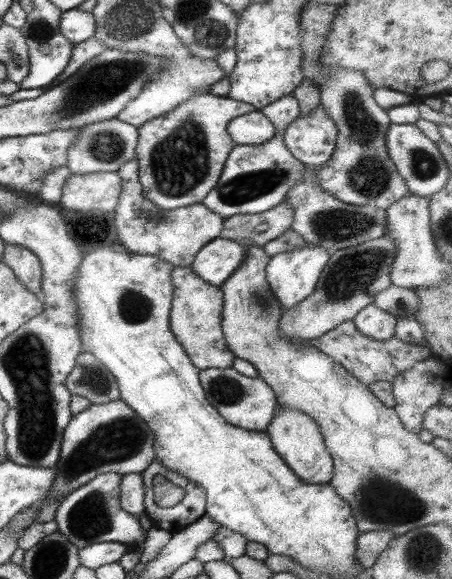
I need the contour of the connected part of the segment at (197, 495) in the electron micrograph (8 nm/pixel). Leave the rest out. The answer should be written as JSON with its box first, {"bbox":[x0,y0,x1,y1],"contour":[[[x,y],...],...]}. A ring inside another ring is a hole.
{"bbox":[140,460,205,533],"contour":[[[153,460],[143,472],[140,472],[140,476],[144,486],[144,512],[157,528],[168,533],[179,532],[204,515],[205,491],[195,483],[183,478],[179,473],[169,470],[163,467],[159,461]],[[157,475],[165,477],[167,481],[183,489],[184,496],[176,505],[160,507],[155,504],[152,480]]]}

